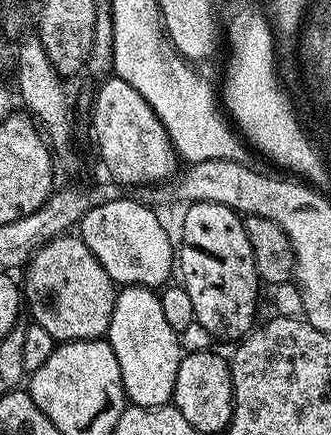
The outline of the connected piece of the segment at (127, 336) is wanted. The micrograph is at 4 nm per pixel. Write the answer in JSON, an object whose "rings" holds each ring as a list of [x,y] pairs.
{"rings":[[[130,285],[117,292],[116,306],[112,312],[112,322],[108,325],[106,340],[118,359],[124,396],[131,404],[156,409],[172,401],[182,356],[180,338],[172,330],[170,323],[166,323],[160,298],[151,288]]]}

